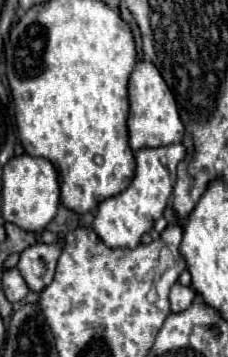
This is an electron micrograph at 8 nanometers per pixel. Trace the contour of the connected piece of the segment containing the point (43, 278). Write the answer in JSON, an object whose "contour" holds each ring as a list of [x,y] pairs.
{"contour":[[[46,243],[32,245],[20,253],[20,261],[16,267],[32,291],[40,293],[44,287],[52,283],[60,253],[62,245],[46,245]]]}

